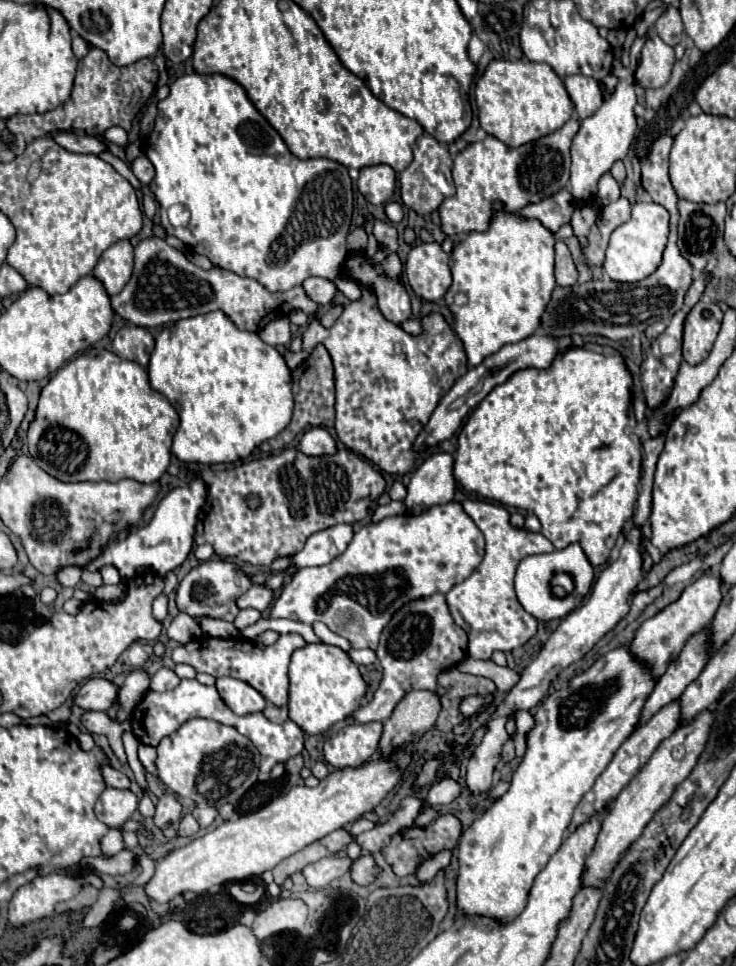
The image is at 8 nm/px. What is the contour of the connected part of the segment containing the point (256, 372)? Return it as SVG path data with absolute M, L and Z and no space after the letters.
M211 311L211 313L205 313L205 315L195 315L195 317L189 317L189 319L181 319L177 323L171 323L171 325L165 325L163 331L155 337L155 349L151 353L151 359L149 359L149 367L147 367L147 373L149 373L149 385L163 393L171 405L175 407L177 415L179 415L179 429L177 433L173 435L173 455L183 461L183 463L203 463L203 465L211 465L211 463L231 463L231 461L239 461L239 459L245 459L255 447L259 447L263 441L279 435L289 419L291 419L291 413L293 413L293 393L291 393L291 371L283 359L283 355L267 345L265 341L261 341L261 337L253 331L243 331L239 329L223 311Z

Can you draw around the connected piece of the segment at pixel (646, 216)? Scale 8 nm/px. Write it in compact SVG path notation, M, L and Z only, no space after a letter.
M637 201L631 207L631 219L611 233L607 257L603 263L605 273L619 283L637 283L649 277L661 263L667 237L669 237L669 211L665 211L665 207L653 201L651 203Z

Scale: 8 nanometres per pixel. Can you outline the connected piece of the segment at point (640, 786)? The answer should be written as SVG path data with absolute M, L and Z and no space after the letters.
M707 709L695 717L691 725L679 727L673 731L669 739L665 739L657 751L651 755L647 765L631 779L631 783L617 795L617 799L611 803L607 815L601 821L601 831L597 835L597 843L593 851L585 859L585 875L581 877L581 887L605 887L613 867L621 859L621 855L627 851L627 847L641 835L645 825L651 821L653 813L669 801L675 787L691 773L695 767L701 751L705 749L705 743L709 739L709 729L713 723L713 711Z

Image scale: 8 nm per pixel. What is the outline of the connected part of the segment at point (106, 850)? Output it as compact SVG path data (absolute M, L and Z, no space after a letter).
M109 829L107 835L101 839L101 851L103 855L115 855L123 849L123 835L119 829Z

